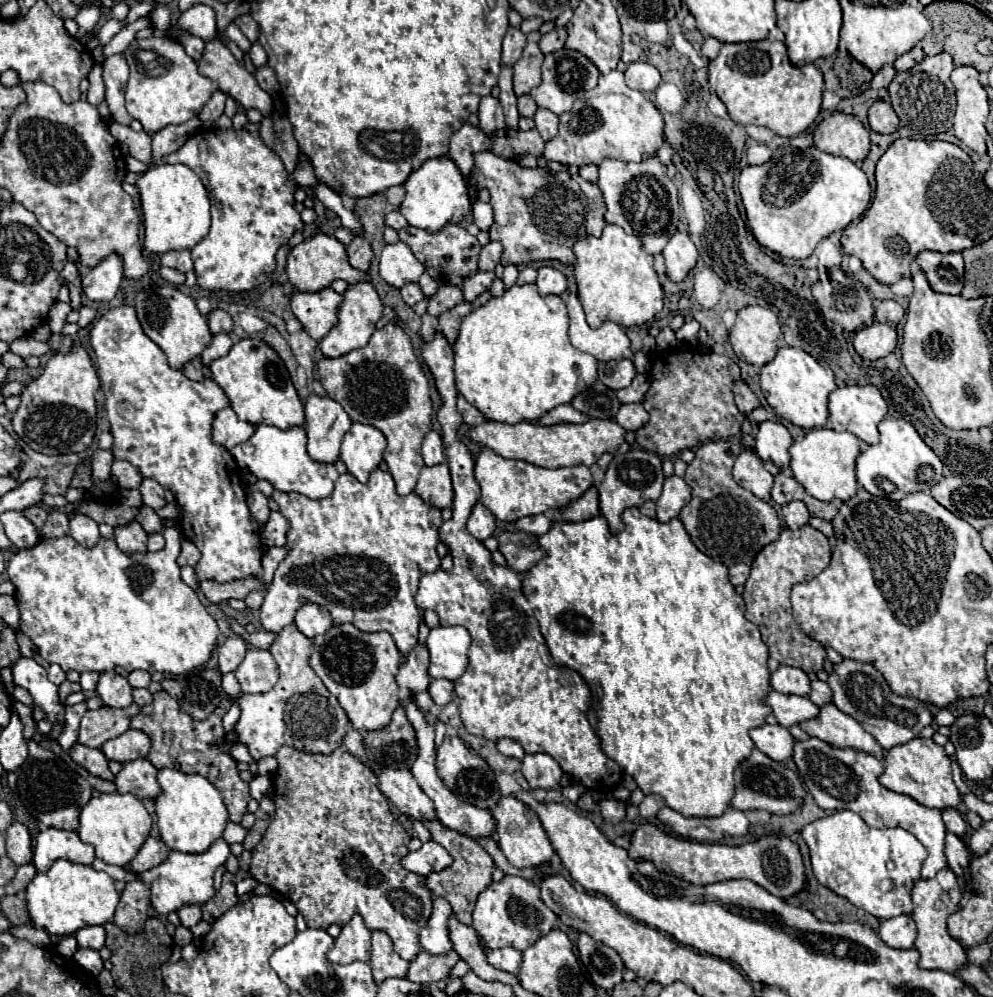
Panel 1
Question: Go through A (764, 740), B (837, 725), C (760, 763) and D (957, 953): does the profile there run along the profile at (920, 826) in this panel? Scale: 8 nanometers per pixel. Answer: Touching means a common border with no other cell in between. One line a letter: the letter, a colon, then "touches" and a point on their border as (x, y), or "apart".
A: touches (792, 750)
B: touches (846, 747)
C: touches (801, 781)
D: touches (935, 874)

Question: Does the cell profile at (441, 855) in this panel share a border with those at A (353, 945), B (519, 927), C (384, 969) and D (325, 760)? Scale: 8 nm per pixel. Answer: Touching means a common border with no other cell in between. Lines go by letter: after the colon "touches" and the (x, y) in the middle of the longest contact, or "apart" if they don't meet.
A: apart
B: apart
C: apart
D: touches (408, 869)

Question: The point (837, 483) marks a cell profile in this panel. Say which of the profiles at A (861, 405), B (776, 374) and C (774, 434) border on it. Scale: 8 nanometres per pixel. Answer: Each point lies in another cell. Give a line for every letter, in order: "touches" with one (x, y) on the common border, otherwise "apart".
A: touches (847, 431)
B: touches (817, 427)
C: touches (789, 454)

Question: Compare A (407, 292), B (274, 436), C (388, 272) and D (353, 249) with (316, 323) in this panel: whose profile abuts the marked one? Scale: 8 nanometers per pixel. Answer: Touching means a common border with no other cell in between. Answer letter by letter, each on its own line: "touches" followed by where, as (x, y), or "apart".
A: apart
B: apart
C: apart
D: apart

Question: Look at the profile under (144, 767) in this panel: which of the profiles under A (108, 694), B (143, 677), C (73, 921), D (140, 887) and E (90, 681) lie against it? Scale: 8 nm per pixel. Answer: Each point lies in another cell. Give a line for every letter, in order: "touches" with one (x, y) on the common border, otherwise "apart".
A: apart
B: apart
C: apart
D: apart
E: apart

